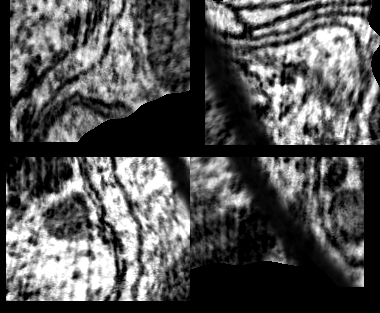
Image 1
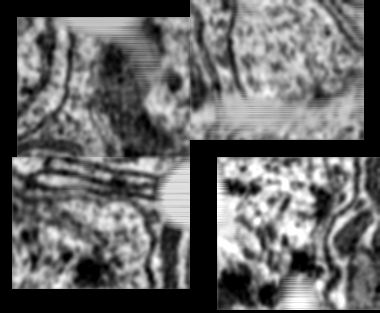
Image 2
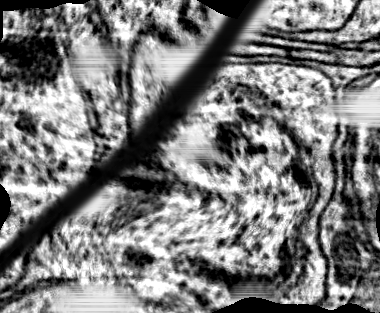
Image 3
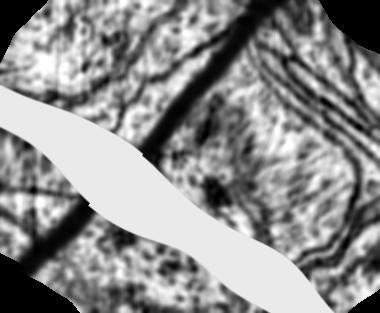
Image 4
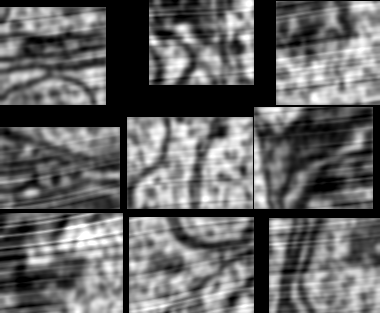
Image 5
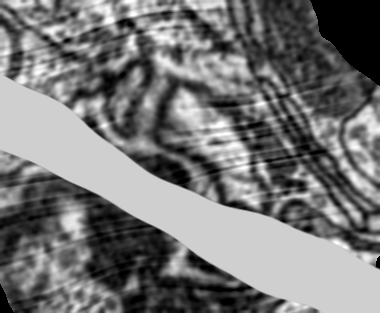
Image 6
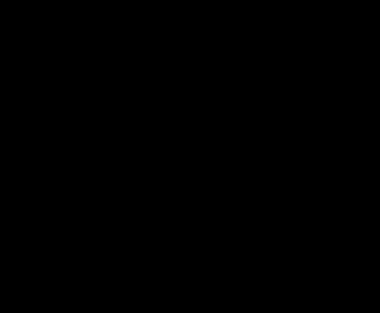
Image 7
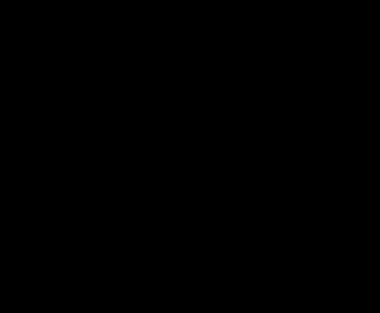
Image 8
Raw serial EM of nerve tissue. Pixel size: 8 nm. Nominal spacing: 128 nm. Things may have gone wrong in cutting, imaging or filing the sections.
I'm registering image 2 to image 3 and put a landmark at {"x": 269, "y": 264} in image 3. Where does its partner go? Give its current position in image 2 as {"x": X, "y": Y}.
{"x": 265, "y": 266}

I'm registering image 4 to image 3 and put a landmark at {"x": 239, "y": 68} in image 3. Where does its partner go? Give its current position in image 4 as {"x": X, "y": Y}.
{"x": 312, "y": 134}

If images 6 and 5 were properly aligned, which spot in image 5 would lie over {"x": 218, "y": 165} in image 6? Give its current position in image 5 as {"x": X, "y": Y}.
{"x": 286, "y": 55}

